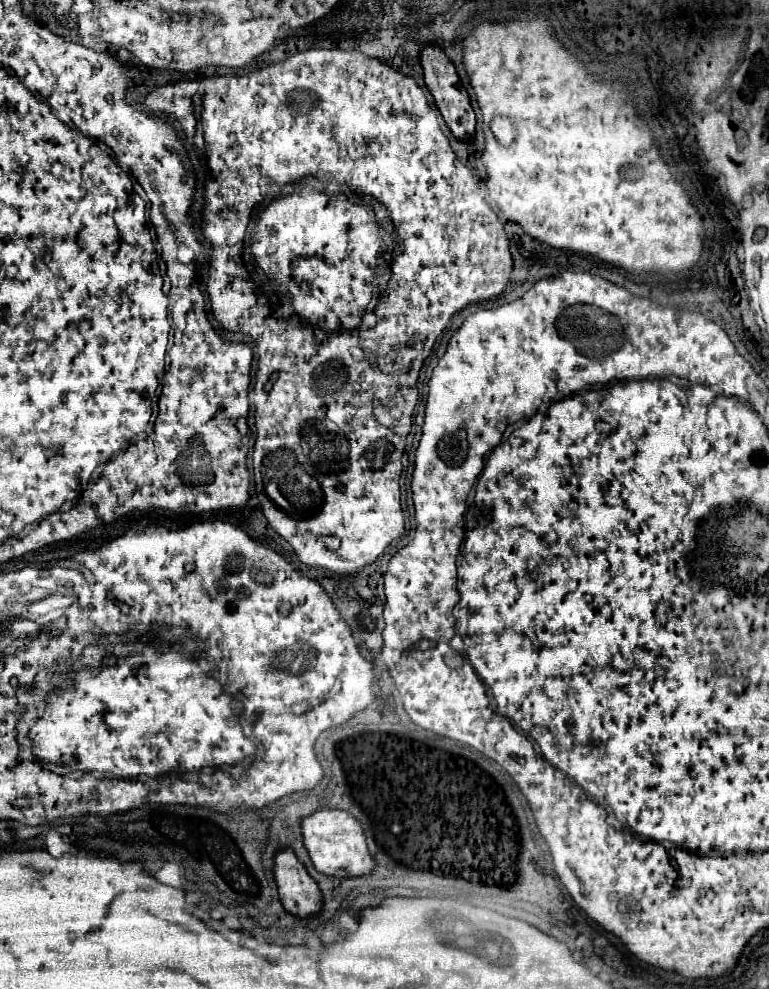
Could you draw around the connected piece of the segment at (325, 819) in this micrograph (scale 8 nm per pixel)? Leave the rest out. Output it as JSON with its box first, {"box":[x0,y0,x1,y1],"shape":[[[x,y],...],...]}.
{"box":[300,808,374,876],"shape":[[[322,808],[302,818],[300,828],[302,828],[304,846],[318,872],[328,876],[360,876],[368,874],[374,868],[374,858],[368,852],[362,826],[348,812],[338,808]]]}

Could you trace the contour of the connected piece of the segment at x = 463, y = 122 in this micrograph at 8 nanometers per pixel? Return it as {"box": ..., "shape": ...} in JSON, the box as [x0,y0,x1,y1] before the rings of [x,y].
{"box":[420,46,476,142],"shape":[[[426,46],[422,52],[420,52],[420,64],[422,64],[422,70],[424,70],[424,82],[426,82],[426,88],[430,90],[430,94],[434,96],[434,102],[446,122],[446,126],[452,130],[452,134],[462,140],[462,142],[468,142],[472,136],[474,136],[474,126],[476,126],[476,114],[470,106],[470,98],[466,94],[466,90],[462,88],[460,80],[458,80],[458,74],[452,66],[452,62],[448,60],[448,56],[444,54],[444,50],[440,50],[438,46]]]}

